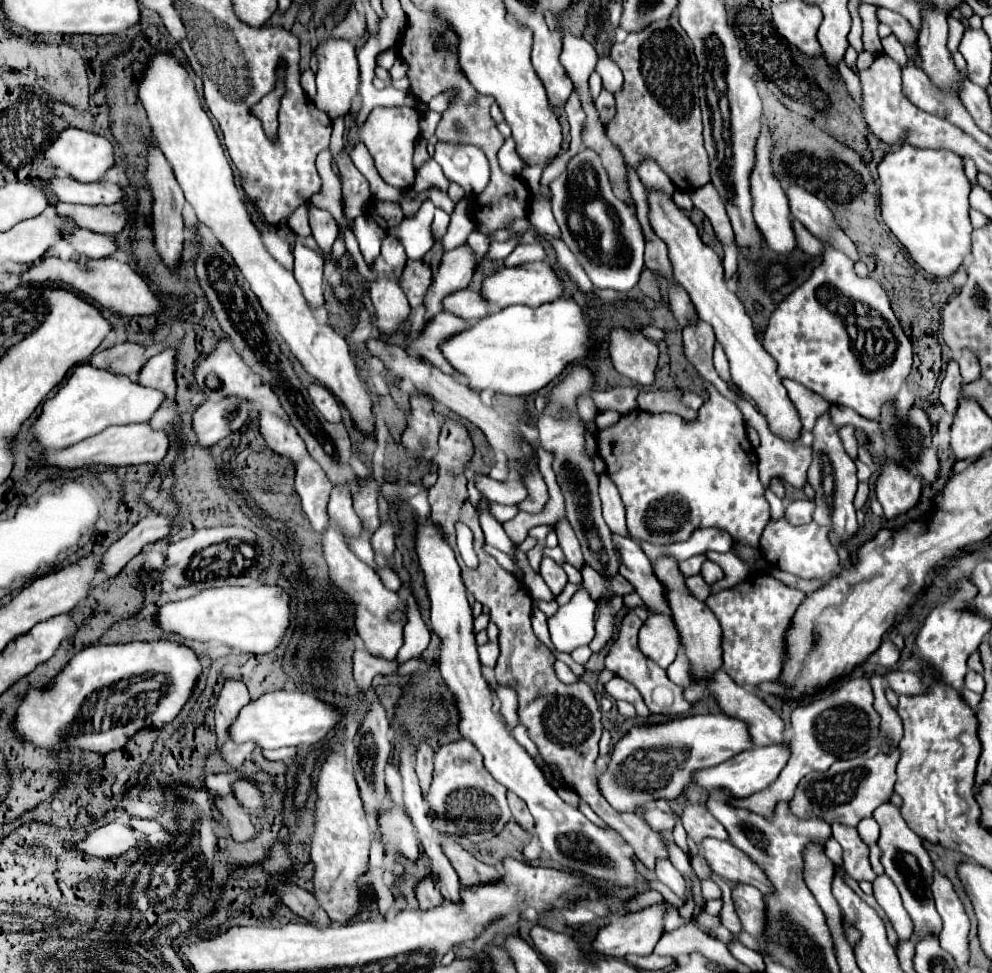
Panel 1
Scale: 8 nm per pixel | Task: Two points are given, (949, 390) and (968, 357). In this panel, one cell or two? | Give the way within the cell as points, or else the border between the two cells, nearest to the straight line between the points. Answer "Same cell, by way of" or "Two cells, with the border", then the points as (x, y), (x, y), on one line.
Two cells, with the border (956, 357), (959, 364), (959, 371), (962, 375), (962, 388)

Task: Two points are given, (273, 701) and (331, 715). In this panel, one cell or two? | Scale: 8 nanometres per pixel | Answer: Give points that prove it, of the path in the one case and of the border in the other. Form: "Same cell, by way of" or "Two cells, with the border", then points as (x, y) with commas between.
Same cell, by way of (277, 713)

